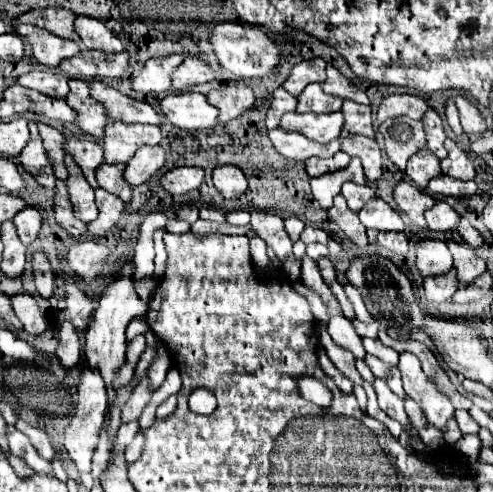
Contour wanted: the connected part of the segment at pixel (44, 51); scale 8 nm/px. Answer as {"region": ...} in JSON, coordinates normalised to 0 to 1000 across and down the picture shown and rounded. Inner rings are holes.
{"region":[[[43,49],[34,57],[34,69],[59,81],[59,89],[67,98],[67,118],[99,138],[116,138],[124,130],[124,122],[156,114],[164,106],[156,85],[120,77],[87,57],[75,57],[75,53]]]}

